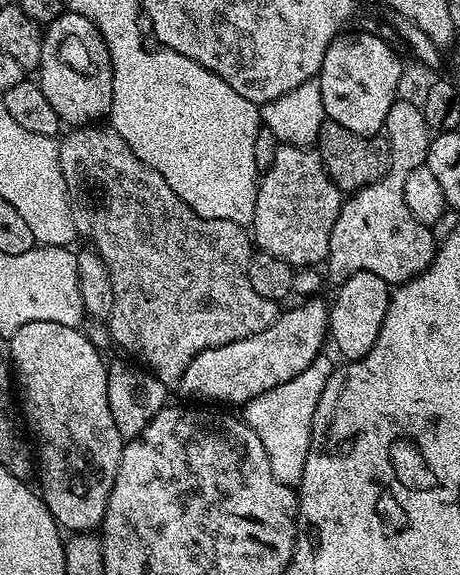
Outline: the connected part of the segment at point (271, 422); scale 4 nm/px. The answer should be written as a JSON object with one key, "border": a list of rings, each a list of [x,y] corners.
{"border":[[[320,356],[305,368],[293,380],[285,380],[285,384],[277,384],[277,388],[269,388],[269,392],[261,392],[253,400],[249,400],[241,410],[241,417],[253,432],[257,432],[265,452],[269,456],[269,468],[273,468],[273,476],[281,480],[281,484],[292,488],[298,487],[301,476],[305,472],[305,456],[311,443],[313,428],[313,412],[317,412],[317,400],[321,392],[325,392],[325,384],[335,370],[336,363],[330,362],[326,356]]]}

